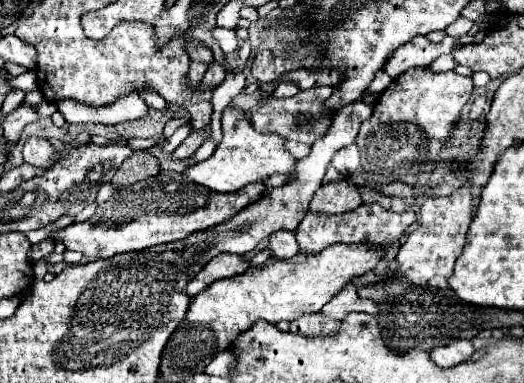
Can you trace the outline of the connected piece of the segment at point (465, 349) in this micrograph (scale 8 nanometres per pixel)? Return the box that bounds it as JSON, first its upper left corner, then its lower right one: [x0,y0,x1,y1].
[431,341,475,367]

